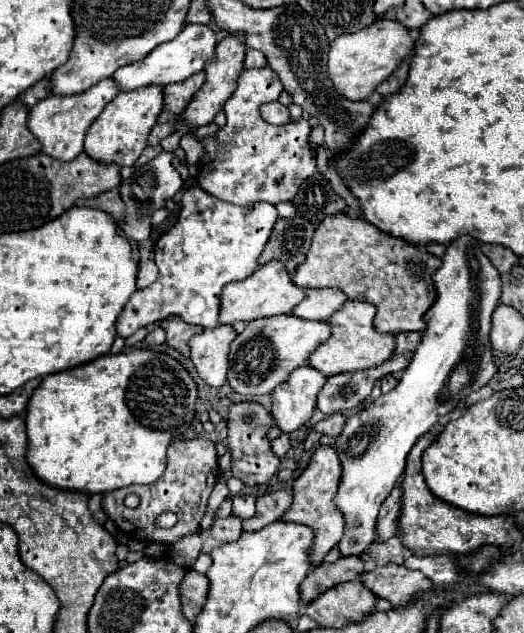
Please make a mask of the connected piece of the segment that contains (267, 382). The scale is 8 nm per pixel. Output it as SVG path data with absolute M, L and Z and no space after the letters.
M281 314L281 316L273 316L273 318L257 318L253 322L249 322L247 328L231 344L229 374L227 374L229 386L239 394L251 394L251 396L253 394L271 394L273 388L277 388L281 382L285 382L285 378L289 378L291 370L309 362L309 356L313 354L313 350L321 342L327 342L329 334L331 334L331 326L327 322L301 320L301 318L293 318L293 314Z

